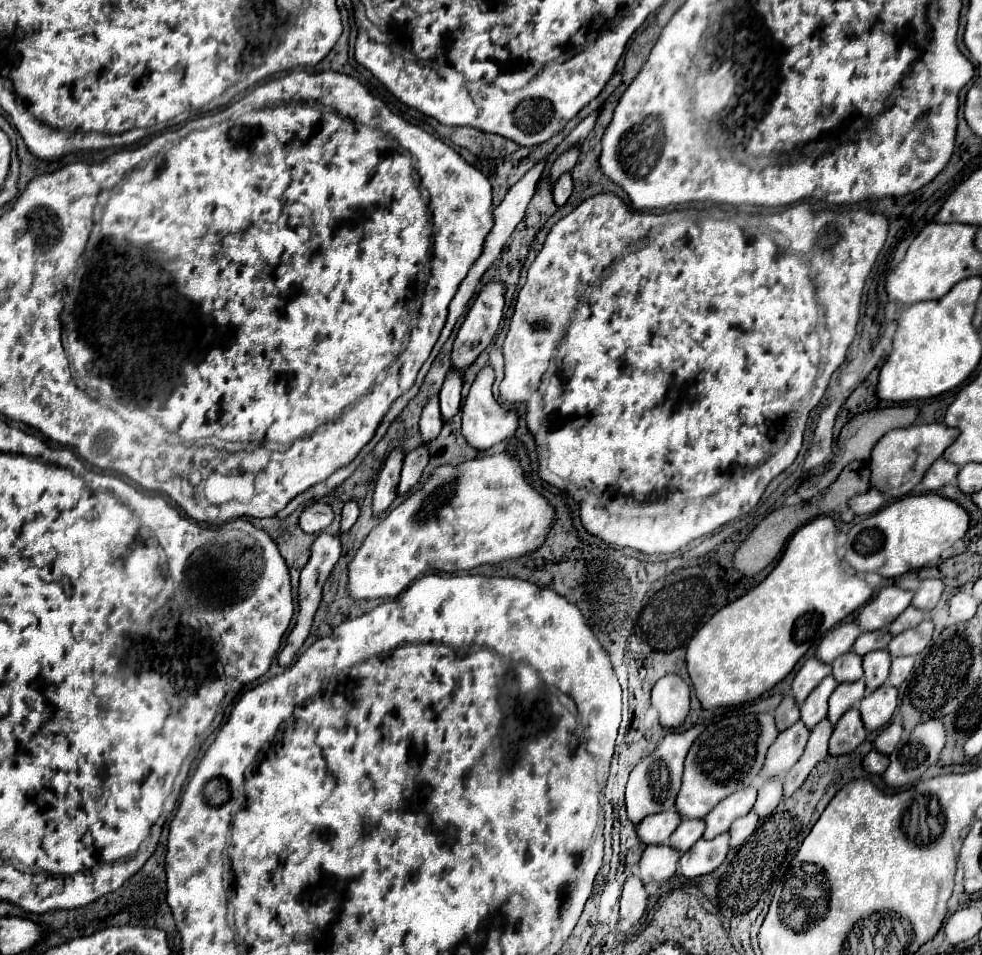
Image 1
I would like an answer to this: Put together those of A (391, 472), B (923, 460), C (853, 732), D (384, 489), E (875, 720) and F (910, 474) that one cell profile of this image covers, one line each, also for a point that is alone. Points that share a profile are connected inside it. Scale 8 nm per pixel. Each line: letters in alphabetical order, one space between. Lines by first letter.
A D
B F
C
E

